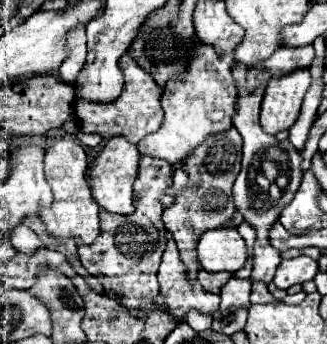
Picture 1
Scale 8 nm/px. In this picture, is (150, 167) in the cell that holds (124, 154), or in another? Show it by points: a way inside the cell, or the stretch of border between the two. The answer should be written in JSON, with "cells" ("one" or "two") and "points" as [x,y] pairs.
{"cells":"two","points":[[134,201],[135,195],[133,184],[139,173],[139,160],[141,158],[141,155]]}

